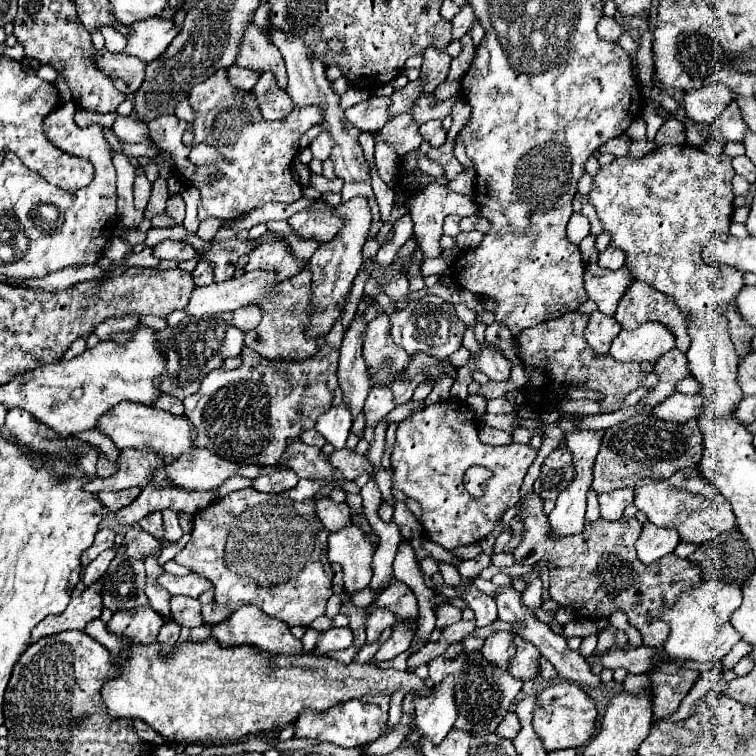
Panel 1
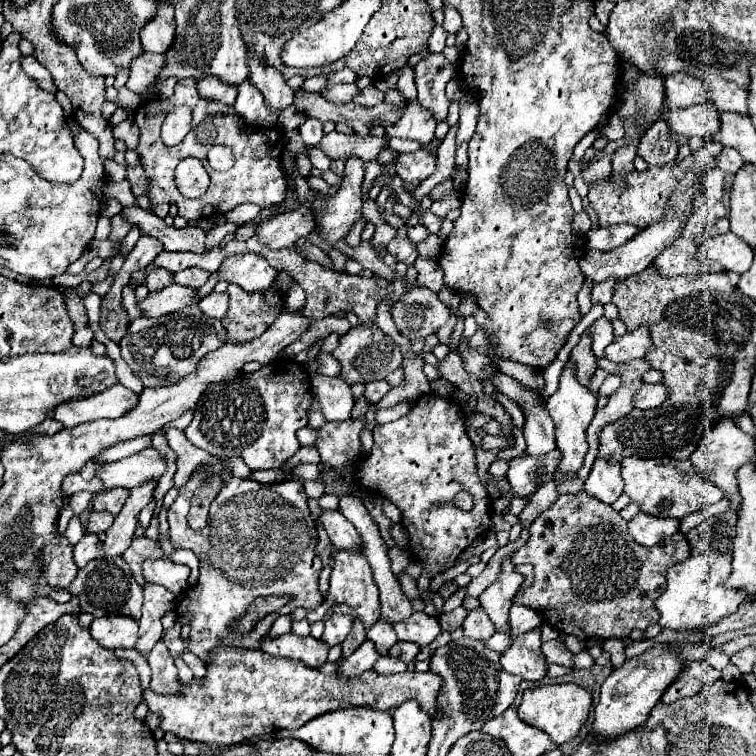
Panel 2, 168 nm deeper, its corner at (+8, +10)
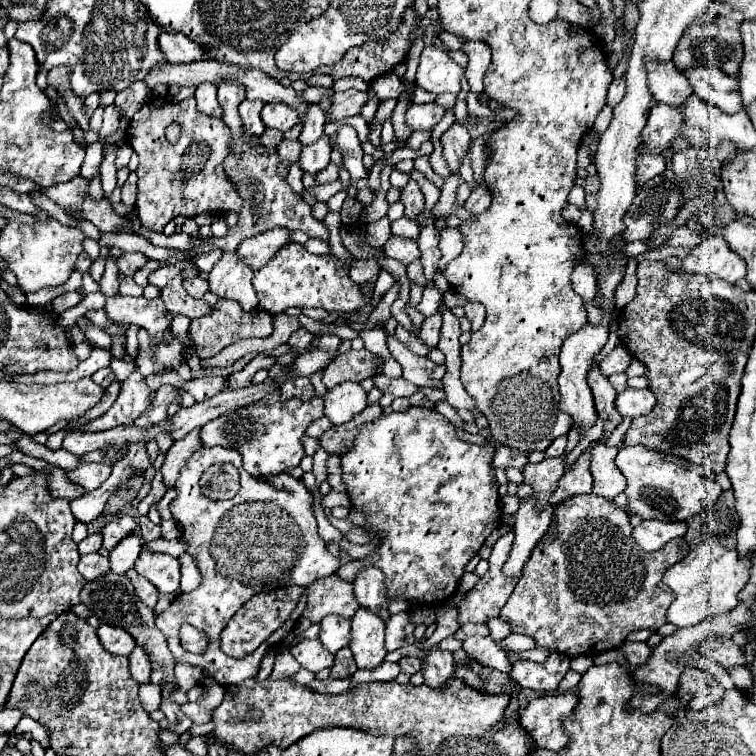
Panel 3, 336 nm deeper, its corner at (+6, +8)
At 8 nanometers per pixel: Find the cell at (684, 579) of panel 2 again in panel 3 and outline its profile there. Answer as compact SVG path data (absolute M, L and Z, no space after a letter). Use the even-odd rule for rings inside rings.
M713 538L691 546L689 554L663 574L663 582L675 592L675 600L667 612L667 620L683 628L695 626L709 616L731 612L739 604L737 594L749 580L749 568L749 556L739 556L735 548L725 548Z

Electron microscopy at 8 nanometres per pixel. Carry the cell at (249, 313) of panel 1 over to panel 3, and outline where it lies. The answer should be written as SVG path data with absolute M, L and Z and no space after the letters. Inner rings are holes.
M175 276L163 290L161 290L161 300L165 304L165 308L177 316L183 314L187 318L201 318L201 314L207 314L211 308L203 302L203 300L195 300L191 298L185 288L183 288L183 278Z

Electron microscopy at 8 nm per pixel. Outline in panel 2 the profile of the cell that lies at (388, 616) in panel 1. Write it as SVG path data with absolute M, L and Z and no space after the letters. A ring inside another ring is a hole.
M355 620L355 622L353 622L353 630L351 630L349 636L343 640L343 656L351 656L363 642L365 642L363 622Z

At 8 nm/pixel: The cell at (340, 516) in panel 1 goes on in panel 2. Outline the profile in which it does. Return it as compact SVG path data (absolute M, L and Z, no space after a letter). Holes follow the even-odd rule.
M321 510L317 520L323 524L335 548L359 548L359 534L355 526L339 510Z

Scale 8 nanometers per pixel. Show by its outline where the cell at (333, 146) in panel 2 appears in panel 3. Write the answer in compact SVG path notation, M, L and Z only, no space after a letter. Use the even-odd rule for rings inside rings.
M321 136L313 146L303 146L301 156L299 156L299 166L307 174L317 174L327 168L329 164L329 154L331 154L331 144L327 136Z

